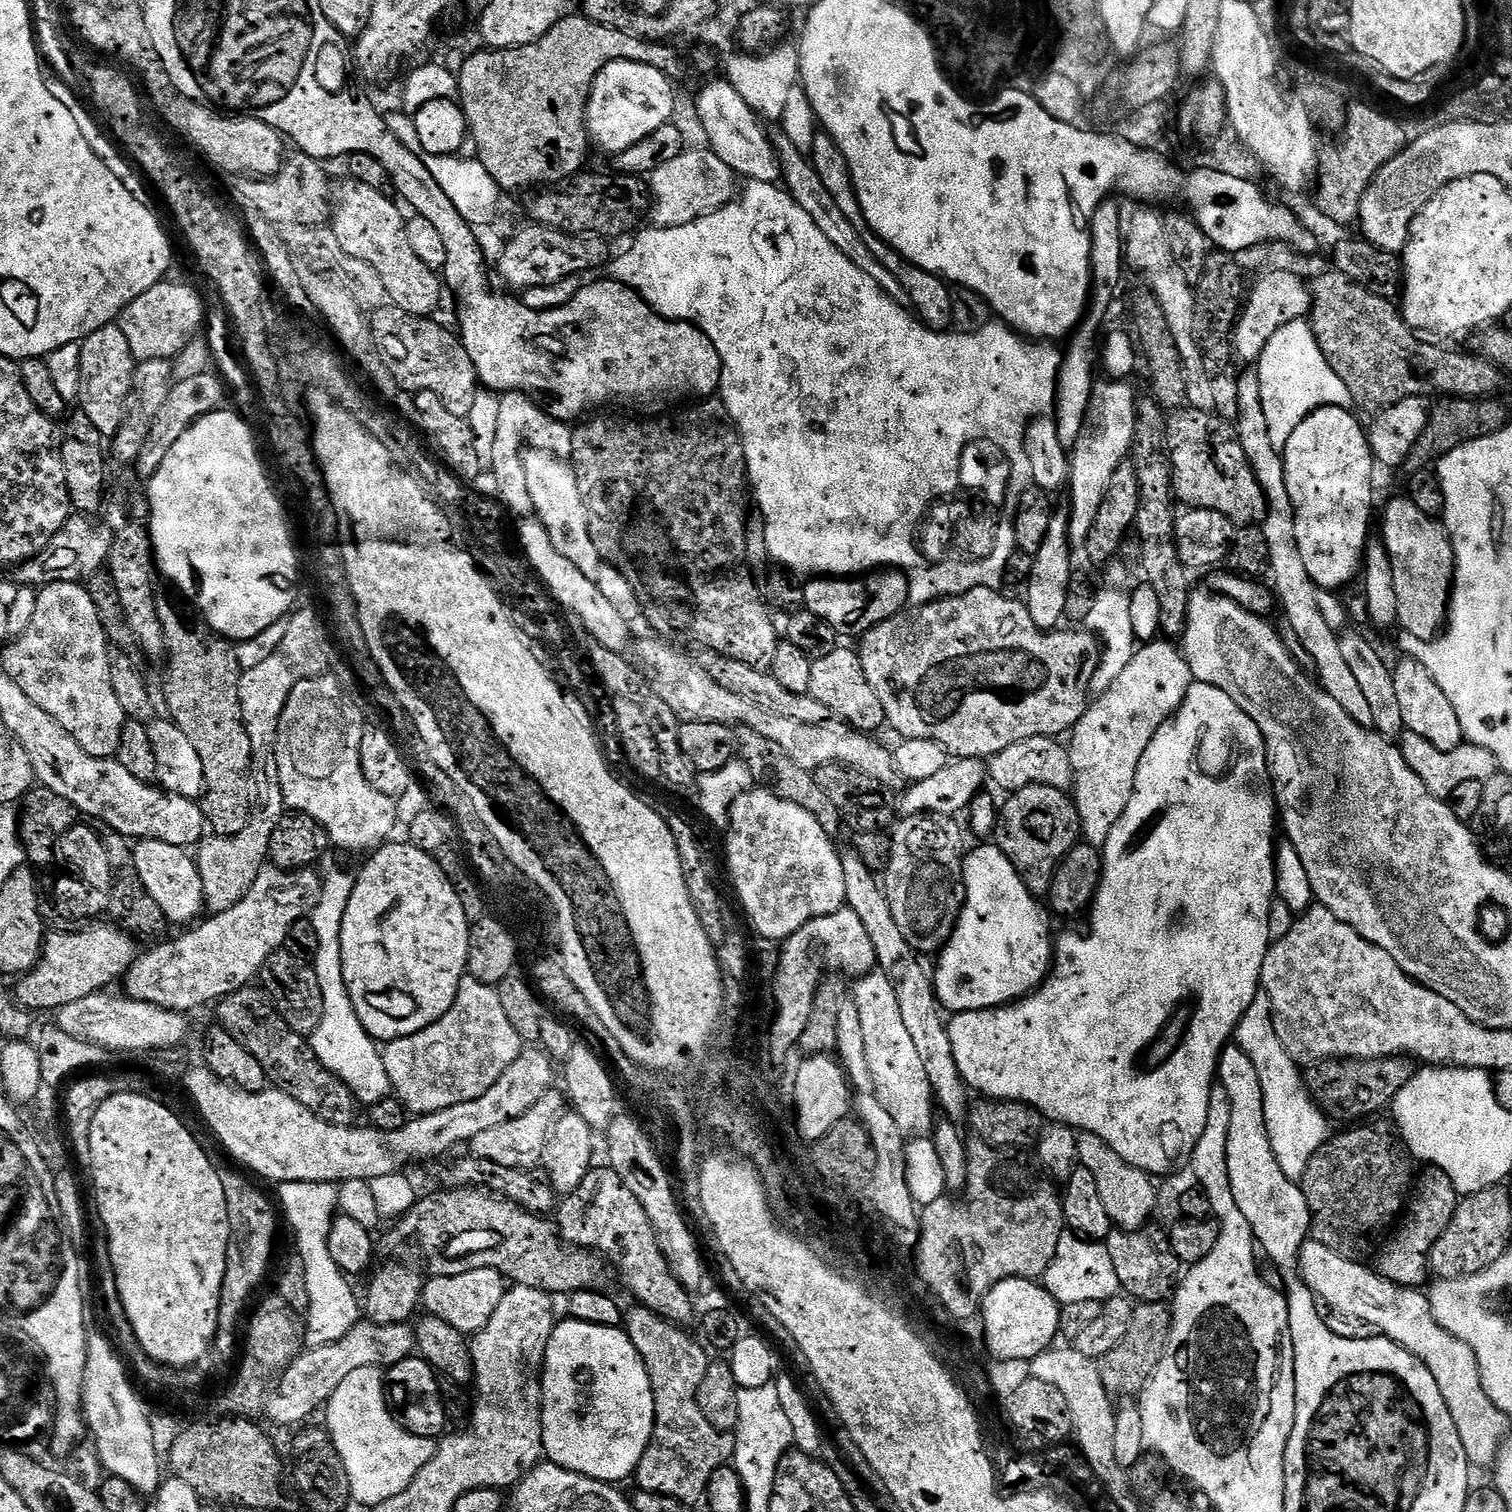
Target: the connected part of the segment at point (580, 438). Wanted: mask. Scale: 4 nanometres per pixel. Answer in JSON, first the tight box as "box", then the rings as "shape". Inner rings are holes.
{"box":[570,398,782,672],"shape":[[[704,398],[691,406],[681,407],[680,410],[677,416],[661,414],[655,418],[636,418],[640,420],[619,420],[616,416],[600,416],[597,420],[585,419],[575,425],[570,460],[576,470],[582,498],[586,502],[590,538],[594,538],[594,547],[597,548],[601,561],[607,567],[623,572],[626,582],[634,586],[634,594],[640,603],[643,619],[648,619],[649,626],[656,628],[657,637],[671,638],[673,641],[689,640],[692,644],[701,644],[701,649],[716,652],[726,658],[738,658],[738,662],[746,662],[746,666],[754,666],[763,672],[769,671],[774,662],[774,650],[778,650],[782,636],[781,633],[776,633],[776,624],[772,621],[773,613],[747,566],[746,530],[750,508],[750,481],[748,464],[744,461],[744,444],[736,430],[736,423],[732,421],[726,406],[718,398]]]}

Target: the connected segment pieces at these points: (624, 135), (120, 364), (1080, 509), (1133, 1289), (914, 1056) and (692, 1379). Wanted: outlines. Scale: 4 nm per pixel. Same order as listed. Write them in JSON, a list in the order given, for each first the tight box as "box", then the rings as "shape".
[{"box":[586,60,677,154],"shape":[[[622,60],[607,64],[594,78],[588,99],[586,123],[591,143],[604,152],[619,154],[654,134],[654,130],[672,119],[677,98],[672,84],[673,81],[654,66]]]},{"box":[78,322,138,436],"shape":[[[113,322],[102,326],[102,330],[94,330],[80,344],[82,350],[82,390],[78,401],[79,411],[94,422],[94,426],[105,436],[116,435],[124,424],[124,407],[130,397],[131,386],[138,361],[130,350],[130,342],[126,342],[126,334],[122,334],[119,323]]]},{"box":[1067,378,1138,545],"shape":[[[1100,378],[1092,387],[1090,406],[1082,422],[1082,434],[1070,449],[1072,470],[1068,475],[1067,489],[1072,490],[1072,504],[1068,508],[1069,538],[1073,545],[1087,545],[1090,530],[1094,530],[1094,518],[1106,498],[1110,478],[1114,470],[1129,459],[1132,439],[1136,429],[1136,402],[1138,393],[1120,378]]]},{"box":[1106,1222,1182,1304],"shape":[[[1156,1222],[1126,1232],[1114,1230],[1109,1234],[1106,1245],[1121,1289],[1133,1301],[1141,1304],[1162,1304],[1171,1301],[1181,1279],[1182,1265],[1168,1241],[1167,1231]]]},{"box":[850,970,934,1137],"shape":[[[879,970],[859,977],[855,984],[856,989],[851,989],[850,996],[858,1008],[859,1021],[862,1022],[863,1047],[878,1102],[882,1102],[883,1108],[894,1117],[894,1123],[898,1130],[904,1132],[905,1137],[931,1137],[934,1097],[930,1078],[926,1078],[926,1069],[918,1058],[918,1050],[902,1022],[894,986],[890,986],[890,978],[886,978],[886,974]]]},{"box":[622,1306,736,1506],"shape":[[[632,1306],[632,1309],[627,1309],[626,1315],[622,1320],[622,1327],[627,1332],[630,1342],[634,1346],[634,1350],[638,1350],[638,1354],[642,1358],[642,1362],[646,1366],[646,1370],[650,1374],[650,1386],[654,1390],[654,1430],[652,1431],[652,1437],[650,1442],[646,1446],[646,1450],[642,1454],[642,1458],[638,1462],[636,1471],[634,1473],[634,1480],[640,1483],[639,1487],[645,1492],[657,1492],[658,1494],[666,1494],[670,1498],[680,1500],[686,1506],[692,1506],[692,1503],[696,1499],[703,1497],[708,1490],[708,1483],[710,1478],[717,1472],[719,1468],[725,1467],[729,1463],[728,1459],[733,1459],[736,1456],[736,1438],[732,1432],[720,1432],[714,1426],[710,1426],[710,1422],[706,1422],[706,1418],[702,1414],[702,1410],[698,1410],[698,1402],[696,1401],[696,1395],[698,1394],[698,1386],[702,1386],[702,1378],[706,1378],[706,1370],[708,1369],[709,1361],[703,1360],[704,1352],[706,1348],[699,1339],[695,1340],[692,1336],[687,1336],[683,1327],[677,1326],[669,1322],[668,1320],[662,1319],[658,1314],[654,1314],[649,1308],[641,1308],[639,1306]]]}]

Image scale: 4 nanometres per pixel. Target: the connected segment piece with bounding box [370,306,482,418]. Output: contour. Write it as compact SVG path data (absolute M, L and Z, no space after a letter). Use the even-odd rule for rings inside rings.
M395 306L373 311L370 323L386 366L406 391L436 392L451 412L465 418L477 408L482 385L463 340L453 329L443 328L436 318L415 316Z

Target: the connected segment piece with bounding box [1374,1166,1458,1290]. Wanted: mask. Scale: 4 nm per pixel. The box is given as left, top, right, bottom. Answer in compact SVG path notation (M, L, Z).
M1428 1166L1423 1170L1425 1172L1421 1176L1419 1173L1415 1177L1414 1191L1407 1201L1406 1211L1399 1217L1391 1235L1379 1245L1375 1253L1376 1264L1374 1263L1374 1271L1382 1278L1403 1288L1417 1290L1423 1289L1429 1283L1428 1255L1432 1253L1434 1242L1442 1238L1446 1226L1450 1226L1450 1218L1454 1218L1454 1210L1458 1203L1456 1187L1441 1168Z

